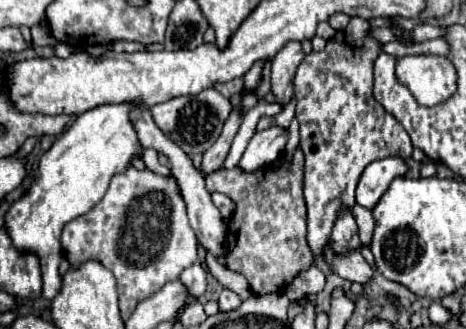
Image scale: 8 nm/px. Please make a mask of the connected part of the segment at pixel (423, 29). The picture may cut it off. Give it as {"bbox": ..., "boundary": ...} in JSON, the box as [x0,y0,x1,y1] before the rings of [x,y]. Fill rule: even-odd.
{"bbox":[413,24,447,42],"boundary":[[[421,24],[413,28],[413,40],[417,42],[425,42],[425,40],[433,40],[433,38],[441,38],[443,34],[447,34],[447,26],[431,26],[431,24]]]}

